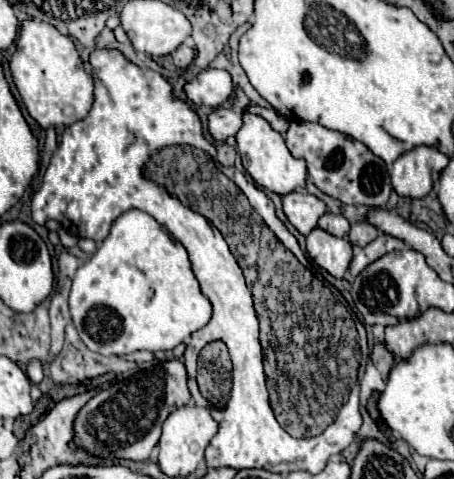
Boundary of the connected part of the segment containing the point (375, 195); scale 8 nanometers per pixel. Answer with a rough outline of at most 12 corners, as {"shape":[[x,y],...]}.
{"shape":[[292,121],[286,145],[314,185],[384,207],[386,163],[320,123]]}

